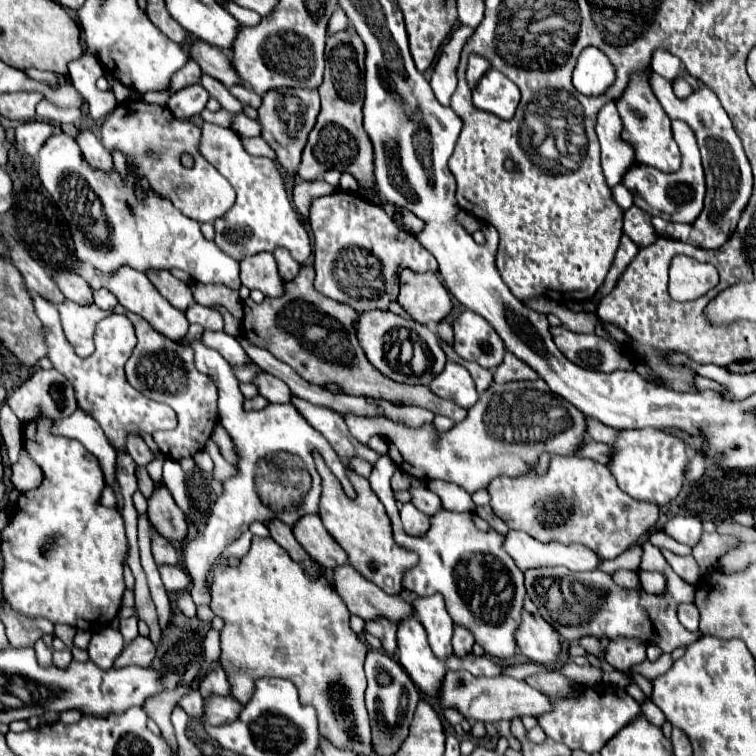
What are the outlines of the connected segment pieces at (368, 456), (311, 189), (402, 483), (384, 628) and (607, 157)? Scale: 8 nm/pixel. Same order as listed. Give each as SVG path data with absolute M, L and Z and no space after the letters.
M295 396L291 402L293 402L293 406L297 406L297 410L301 410L301 414L307 418L307 422L327 438L327 442L333 446L333 450L337 452L337 456L341 460L351 460L351 458L359 456L359 458L367 460L369 464L377 462L379 454L373 452L369 446L357 442L357 438L353 438L349 434L341 414L337 414L329 408L315 406L315 404L295 398Z
M313 180L313 182L297 182L293 188L293 204L297 208L297 212L303 216L305 222L309 222L309 210L311 210L311 202L315 198L333 194L333 190L337 190L335 186L327 184L325 180Z
M397 470L391 478L391 486L393 490L409 490L409 482L411 482L411 476L403 470Z
M377 616L375 620L367 620L365 622L365 630L373 636L377 636L383 644L383 648L393 654L395 648L397 648L397 638L395 638L395 632L397 632L397 626L393 622L389 622L385 616Z
M607 102L597 114L597 136L601 142L601 168L607 184L613 188L621 182L625 170L635 162L633 150L621 138L619 114L613 102Z

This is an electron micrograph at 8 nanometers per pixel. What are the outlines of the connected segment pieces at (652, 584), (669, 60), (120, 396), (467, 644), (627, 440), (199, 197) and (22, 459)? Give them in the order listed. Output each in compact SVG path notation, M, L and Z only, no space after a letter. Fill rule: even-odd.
M641 572L639 580L641 580L641 584L645 584L645 590L657 592L657 590L665 588L665 576L659 572Z
M655 50L651 56L651 70L657 72L659 76L667 78L669 82L673 82L673 78L677 78L679 66L681 66L681 60L677 56L673 56L669 50Z
M31 292L31 300L35 306L35 314L43 324L41 334L47 344L47 358L53 362L53 368L59 370L75 386L79 408L83 408L87 414L91 414L99 422L111 446L125 450L127 432L153 434L155 430L171 430L177 426L177 414L169 410L169 406L153 402L151 398L145 398L125 380L123 366L133 354L133 348L137 344L135 328L127 316L111 314L100 321L96 325L94 334L95 352L87 358L79 358L73 346L69 344L69 340L65 338L57 306L33 292Z
M455 626L455 634L453 634L453 650L457 656L467 656L473 650L473 636L467 628Z
M655 428L623 430L613 448L615 456L613 462L609 462L609 466L621 490L631 494L633 498L651 500L663 506L681 492L685 482L685 472L689 466L689 456L685 444L679 438Z
M145 100L121 102L101 126L101 142L107 150L119 148L125 156L131 156L141 174L149 178L149 184L165 198L173 202L177 210L197 222L215 222L235 202L229 180L209 164L199 152L201 128L189 120L177 120L169 114L167 106L147 104ZM189 152L195 158L195 166L189 170L181 164L181 154Z
M23 452L19 456L19 462L11 466L11 478L9 480L15 486L15 490L27 492L27 490L33 490L41 484L43 474L41 474L41 468Z

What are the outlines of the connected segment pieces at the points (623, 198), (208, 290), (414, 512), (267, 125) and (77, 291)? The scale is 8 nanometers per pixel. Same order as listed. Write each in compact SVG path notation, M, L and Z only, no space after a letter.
M615 186L613 188L613 200L615 204L621 208L621 210L627 210L633 206L633 198L631 198L631 192L625 188L625 186Z
M191 282L189 286L191 286L193 296L199 304L203 304L203 306L223 304L237 320L241 320L243 306L241 306L241 298L239 298L237 290L231 290L229 286L223 286L223 284L205 286L205 284L199 284L199 282Z
M411 502L401 506L401 520L403 520L403 528L407 534L411 536L421 536L429 530L429 518L425 514L421 514Z
M277 88L263 94L263 104L259 106L259 118L261 124L261 138L275 150L277 162L287 170L289 176L297 178L297 168L301 162L303 146L307 144L307 136L311 128L315 126L315 118L319 114L319 92L307 90L307 88Z
M67 270L53 272L53 282L59 286L59 290L67 300L73 300L77 304L93 304L91 288L79 274Z

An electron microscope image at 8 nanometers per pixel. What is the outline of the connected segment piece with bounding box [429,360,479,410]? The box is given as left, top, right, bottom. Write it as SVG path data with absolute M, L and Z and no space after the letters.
M451 360L445 364L443 372L437 374L437 376L431 380L429 388L431 388L439 398L453 400L453 402L457 402L461 408L467 408L467 410L469 410L471 406L475 406L475 402L479 400L479 394L477 394L477 390L475 390L475 382L473 382L471 374L469 374L463 366L455 364L455 362L451 362Z

